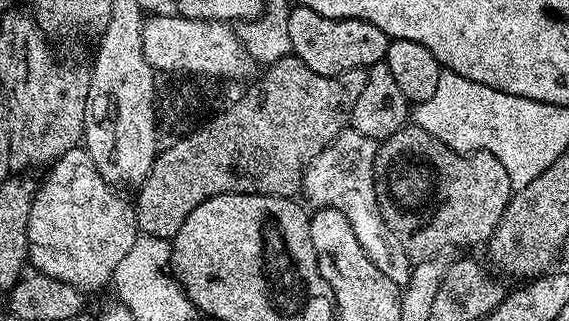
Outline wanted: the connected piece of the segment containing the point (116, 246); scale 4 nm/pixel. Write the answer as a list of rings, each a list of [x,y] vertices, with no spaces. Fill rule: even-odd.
[[[84,148],[68,151],[58,159],[45,178],[45,183],[36,187],[31,204],[29,221],[29,262],[38,274],[55,276],[63,284],[71,284],[77,290],[90,292],[114,281],[123,256],[131,252],[131,244],[139,237],[137,212],[132,201],[124,198],[122,191],[112,186],[95,168],[91,156]]]

